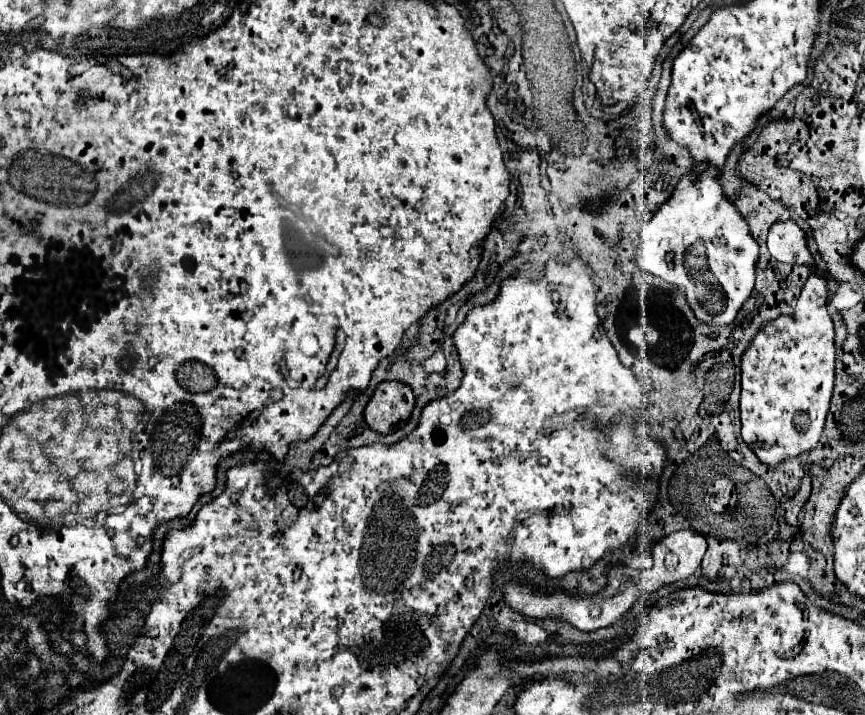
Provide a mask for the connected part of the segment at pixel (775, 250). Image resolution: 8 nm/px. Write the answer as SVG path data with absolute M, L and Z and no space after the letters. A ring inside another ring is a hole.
M776 221L768 235L770 255L778 261L794 259L798 265L810 265L812 255L806 247L806 233L794 221Z

